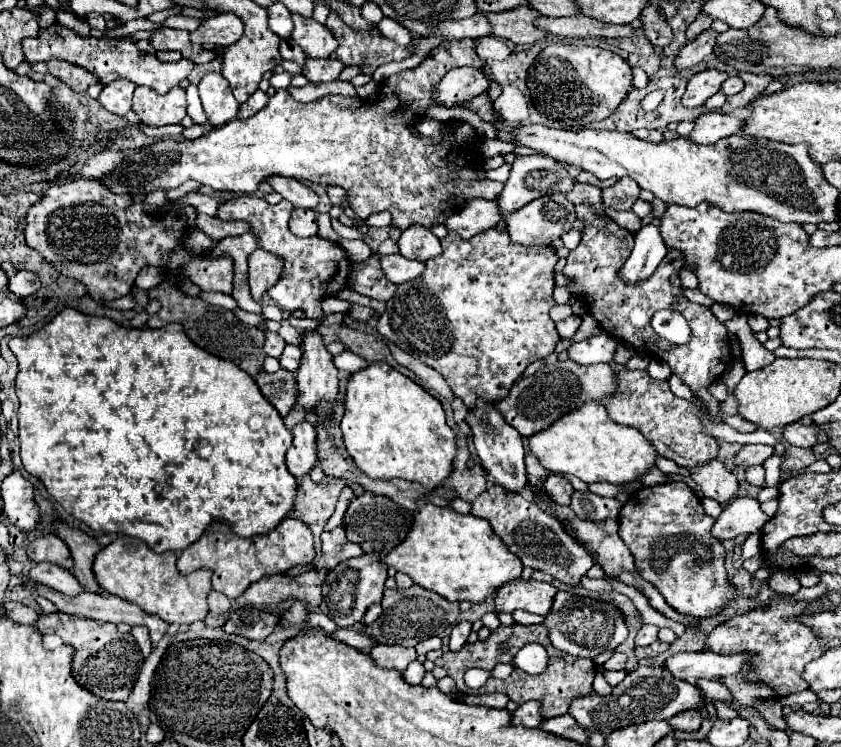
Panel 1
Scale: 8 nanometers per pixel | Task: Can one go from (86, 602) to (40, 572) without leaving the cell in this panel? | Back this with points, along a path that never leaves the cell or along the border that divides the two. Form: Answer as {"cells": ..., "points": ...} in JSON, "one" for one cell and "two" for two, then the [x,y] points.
{"cells":"two","points":[[28,580],[33,581],[34,584],[47,586],[48,588],[51,588],[56,592],[61,592],[66,596],[74,597],[80,595],[83,591]]}

